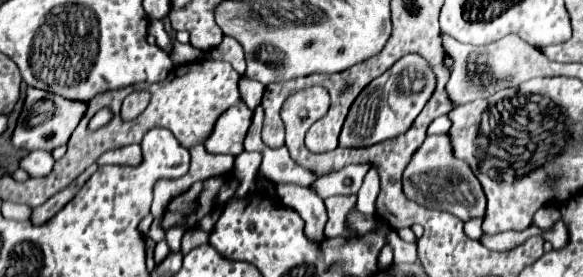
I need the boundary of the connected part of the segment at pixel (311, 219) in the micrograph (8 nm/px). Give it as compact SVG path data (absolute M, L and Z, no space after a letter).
M276 185L278 197L284 205L290 205L306 223L306 237L314 243L324 243L324 225L326 225L326 207L324 201L310 189L298 185Z

